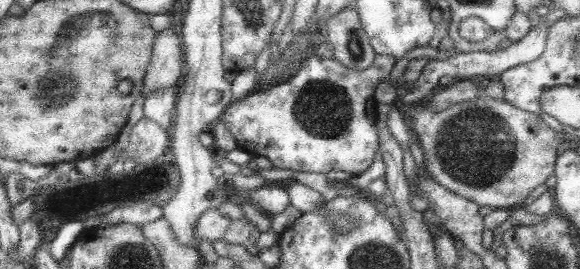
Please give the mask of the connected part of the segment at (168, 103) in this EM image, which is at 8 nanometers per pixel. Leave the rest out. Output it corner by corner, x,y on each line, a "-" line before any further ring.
164,88
151,91
143,101
142,119
160,125
162,129
169,130
170,120
173,119
174,97
177,93
173,88

